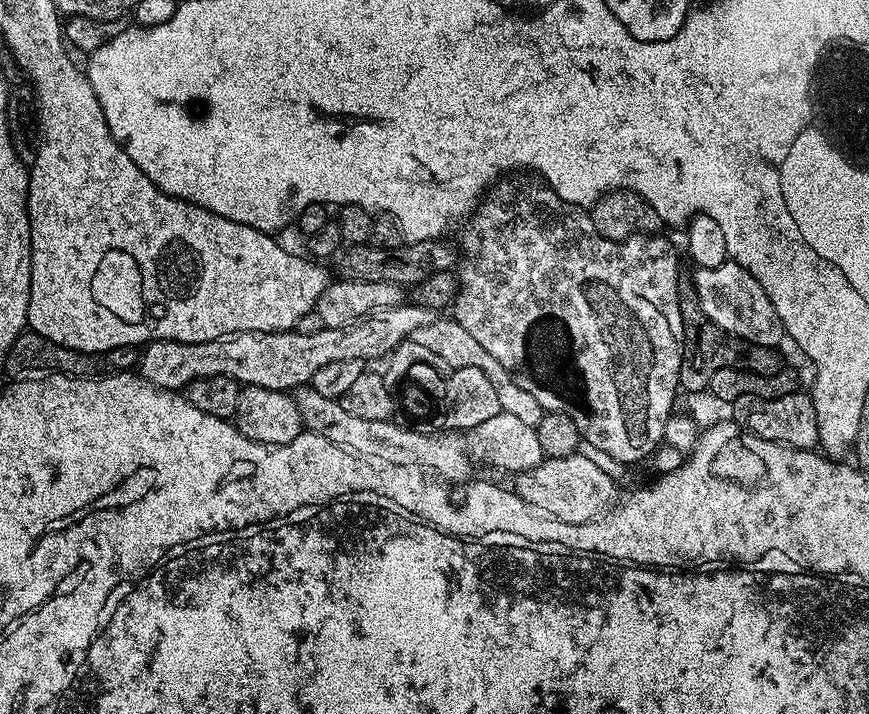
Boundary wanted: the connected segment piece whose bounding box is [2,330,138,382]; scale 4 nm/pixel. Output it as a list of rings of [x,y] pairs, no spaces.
[[[25,330],[17,336],[6,354],[3,371],[12,368],[6,374],[9,381],[24,380],[24,372],[32,372],[32,380],[48,376],[110,376],[117,372],[128,372],[137,363],[138,352],[135,347],[115,348],[109,352],[89,352],[87,354],[78,350],[70,350],[66,346],[58,346],[58,342],[50,342],[50,338],[42,338],[42,334]]]

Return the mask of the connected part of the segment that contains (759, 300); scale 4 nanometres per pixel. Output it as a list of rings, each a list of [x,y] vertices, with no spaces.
[[[726,262],[713,268],[696,268],[694,274],[696,277],[692,284],[696,287],[696,300],[710,323],[729,332],[724,334],[737,336],[732,338],[757,348],[776,348],[779,340],[785,339],[785,325],[778,318],[770,298],[766,298],[766,290],[762,290],[759,282],[746,270],[742,270],[742,266]]]

